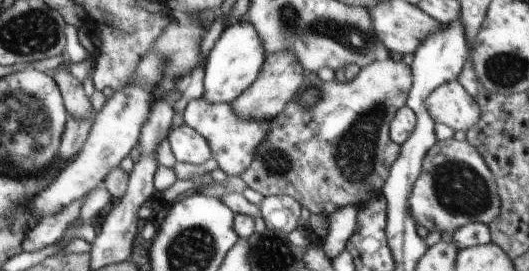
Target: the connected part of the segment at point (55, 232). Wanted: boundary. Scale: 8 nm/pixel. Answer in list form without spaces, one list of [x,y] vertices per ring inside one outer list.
[[[86,196],[73,200],[59,213],[41,218],[38,224],[26,233],[22,243],[25,252],[34,252],[57,243],[64,237],[67,228],[80,217],[80,209],[85,203]]]

